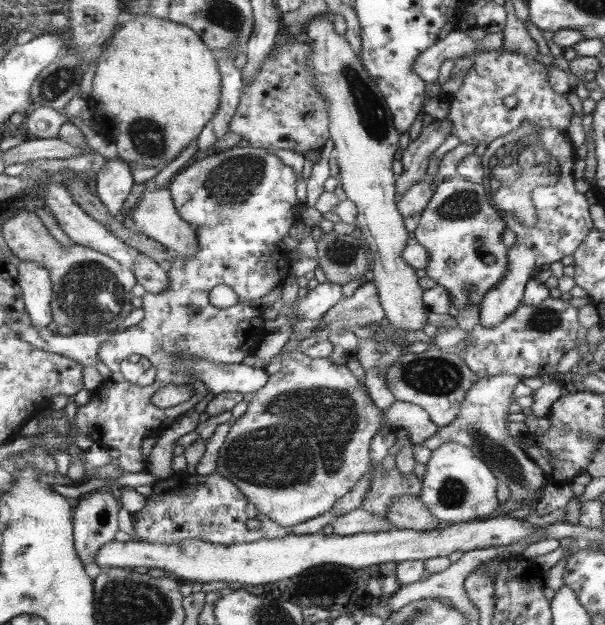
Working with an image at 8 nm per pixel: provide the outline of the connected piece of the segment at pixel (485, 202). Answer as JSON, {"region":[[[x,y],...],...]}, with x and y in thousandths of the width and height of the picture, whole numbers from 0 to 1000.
{"region":[[[755,278],[739,285],[722,299],[717,315],[696,344],[696,354],[693,354],[689,368],[683,371],[683,378],[709,403],[709,421],[702,427],[704,440],[722,450],[722,456],[739,462],[747,474],[750,491],[745,502],[772,486],[793,490],[798,472],[831,445],[838,422],[841,422],[838,395],[830,389],[830,374],[835,366],[836,362],[828,352],[825,336],[817,331],[798,294],[774,290]]]}

